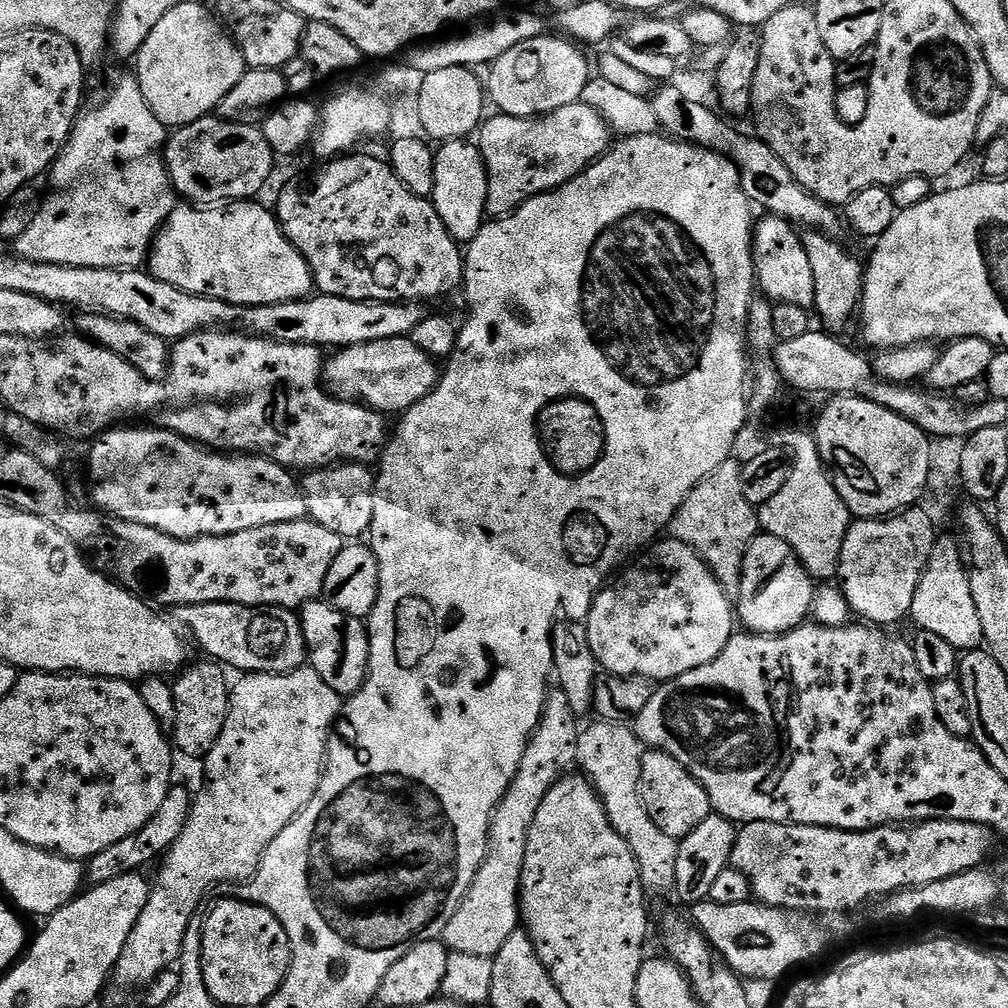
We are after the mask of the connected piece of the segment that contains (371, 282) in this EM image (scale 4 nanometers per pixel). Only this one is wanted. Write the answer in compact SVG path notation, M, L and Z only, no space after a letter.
M345 154L339 158L332 158L327 161L325 168L320 168L309 180L300 180L297 184L288 184L280 192L280 197L274 203L274 213L280 221L280 229L286 234L286 238L306 258L306 262L312 271L312 283L315 291L321 296L337 296L347 300L366 302L377 300L383 304L420 304L424 300L436 300L447 292L452 292L461 287L464 279L464 257L461 245L456 242L446 225L439 217L438 210L431 199L427 196L419 196L408 189L394 174L392 165L387 159L376 156L356 156L357 154Z

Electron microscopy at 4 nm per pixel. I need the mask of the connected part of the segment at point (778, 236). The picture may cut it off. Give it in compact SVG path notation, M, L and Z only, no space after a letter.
M769 214L761 217L755 221L752 233L752 257L759 291L769 301L811 309L814 305L814 273L810 271L801 233L791 221L782 217Z

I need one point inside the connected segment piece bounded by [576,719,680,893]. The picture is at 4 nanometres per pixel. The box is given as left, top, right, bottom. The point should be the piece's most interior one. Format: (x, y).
(610, 755)

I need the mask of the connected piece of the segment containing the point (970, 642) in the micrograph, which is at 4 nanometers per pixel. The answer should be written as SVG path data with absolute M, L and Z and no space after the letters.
M937 535L930 562L926 562L918 590L914 594L910 620L917 624L915 627L919 631L938 634L946 642L950 642L950 646L966 653L979 649L984 644L984 631L978 610L974 606L974 594L970 594L966 560L957 537L953 536Z

